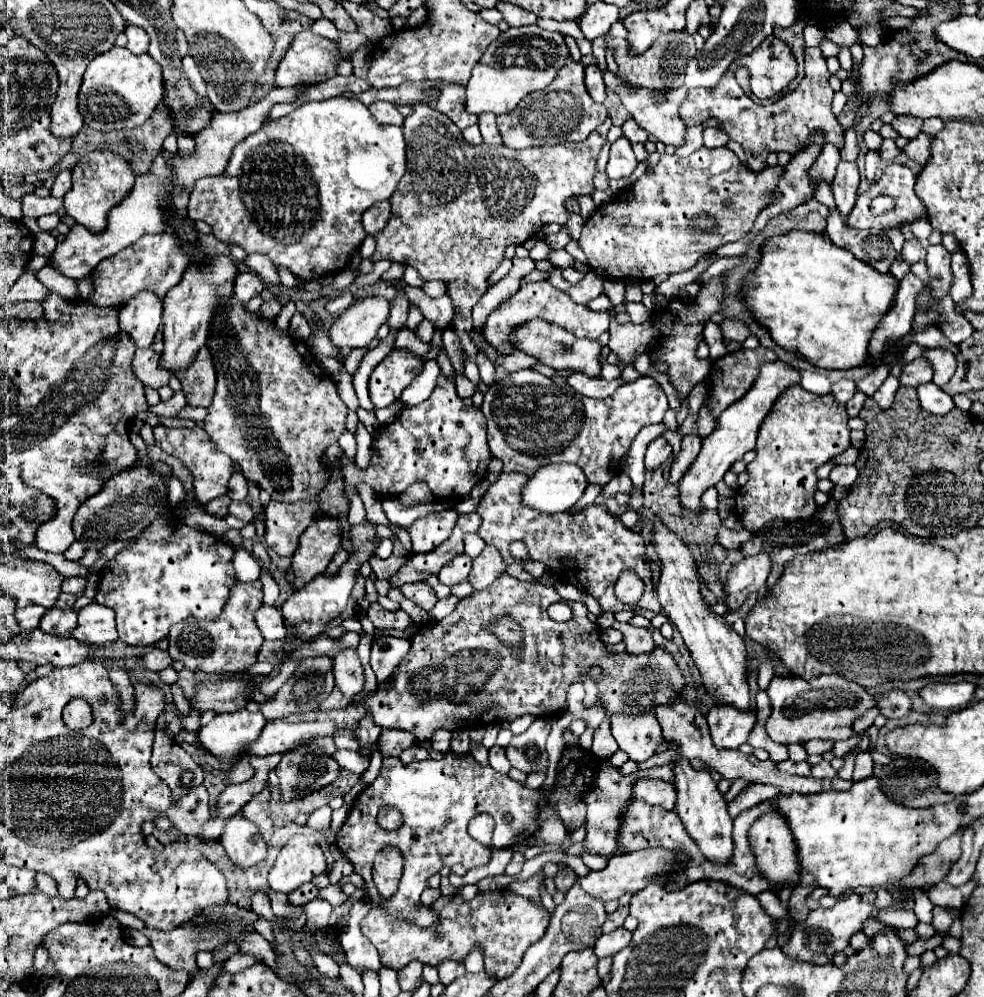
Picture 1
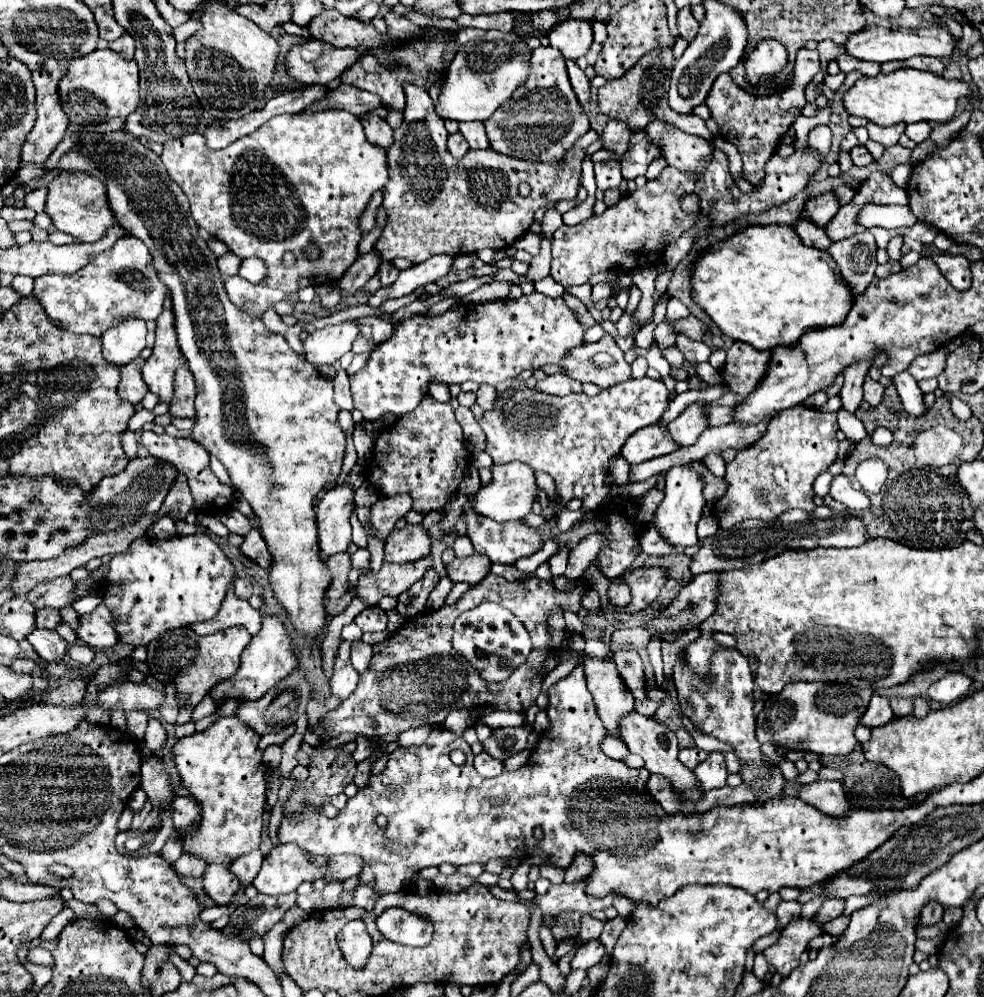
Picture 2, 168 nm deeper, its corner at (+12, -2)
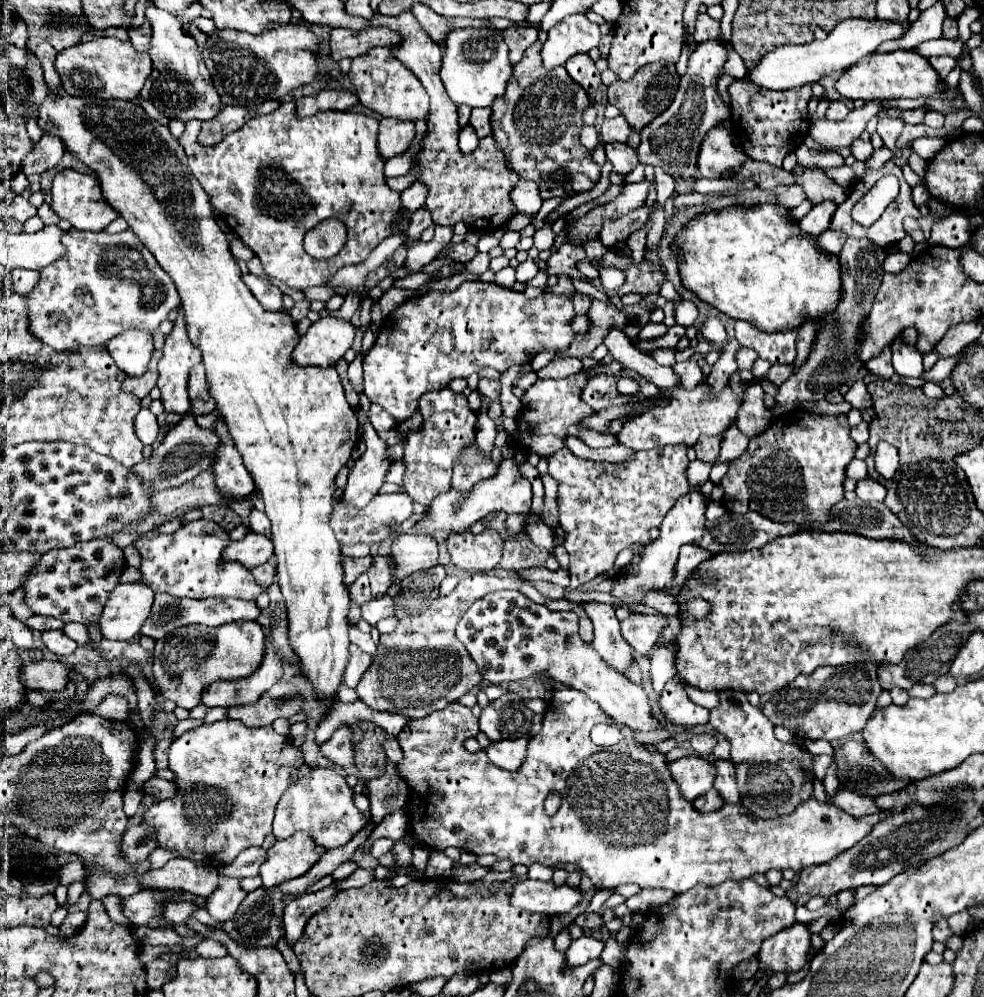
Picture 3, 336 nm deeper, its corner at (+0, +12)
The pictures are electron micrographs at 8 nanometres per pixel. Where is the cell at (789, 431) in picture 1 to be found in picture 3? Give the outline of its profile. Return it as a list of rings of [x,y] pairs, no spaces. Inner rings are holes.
[[[798,410],[796,418],[772,422],[768,430],[750,440],[740,458],[730,462],[722,478],[724,506],[730,512],[754,510],[776,522],[826,522],[830,508],[844,498],[844,470],[856,450],[846,414],[828,416]]]

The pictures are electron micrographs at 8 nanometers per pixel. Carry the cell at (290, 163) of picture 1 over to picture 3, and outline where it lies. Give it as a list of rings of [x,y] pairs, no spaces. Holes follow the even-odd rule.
[[[282,102],[278,110],[248,120],[236,134],[228,134],[216,146],[200,146],[200,122],[186,122],[180,144],[186,150],[188,166],[210,196],[210,204],[228,222],[232,232],[260,258],[268,276],[282,280],[294,290],[320,286],[338,268],[360,264],[368,254],[392,234],[392,224],[400,212],[400,194],[386,186],[384,164],[378,152],[378,120],[358,112],[326,110],[312,118],[300,118],[294,102]],[[326,218],[338,218],[348,228],[348,242],[328,260],[312,258],[304,248],[304,234]]]

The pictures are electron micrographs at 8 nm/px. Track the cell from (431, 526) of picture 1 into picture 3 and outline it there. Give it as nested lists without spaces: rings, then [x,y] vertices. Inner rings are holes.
[[[400,534],[392,542],[392,560],[396,562],[398,578],[418,570],[428,570],[438,564],[438,544],[430,534]]]

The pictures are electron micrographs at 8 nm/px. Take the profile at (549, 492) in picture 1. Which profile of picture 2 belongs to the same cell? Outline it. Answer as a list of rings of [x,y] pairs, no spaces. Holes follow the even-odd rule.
[[[520,462],[494,464],[490,470],[492,470],[492,480],[488,484],[482,484],[478,492],[472,496],[472,510],[496,522],[522,520],[536,502],[538,486],[534,480],[534,472],[526,464],[520,464]]]

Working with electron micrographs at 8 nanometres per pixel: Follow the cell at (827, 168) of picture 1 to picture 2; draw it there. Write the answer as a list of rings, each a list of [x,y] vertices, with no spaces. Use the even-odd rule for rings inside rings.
[[[820,124],[820,126],[814,126],[808,134],[808,146],[816,152],[820,152],[822,156],[828,154],[830,150],[830,140],[832,140],[832,132],[826,124]]]

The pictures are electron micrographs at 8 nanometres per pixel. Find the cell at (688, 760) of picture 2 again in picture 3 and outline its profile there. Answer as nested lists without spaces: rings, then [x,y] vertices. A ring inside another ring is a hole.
[[[700,732],[700,734],[694,734],[690,738],[690,746],[692,750],[698,754],[698,756],[704,756],[708,758],[714,750],[714,746],[718,744],[718,738],[714,734],[708,734],[708,732]]]

